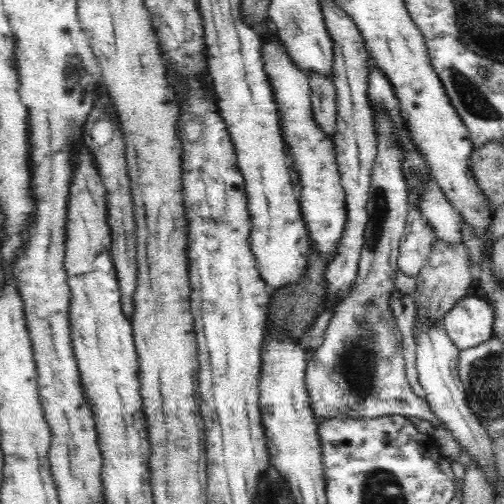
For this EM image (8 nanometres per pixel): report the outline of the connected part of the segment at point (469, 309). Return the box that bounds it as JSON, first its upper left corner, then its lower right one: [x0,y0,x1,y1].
[442,295,494,352]

